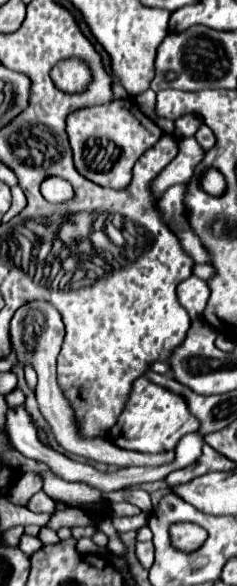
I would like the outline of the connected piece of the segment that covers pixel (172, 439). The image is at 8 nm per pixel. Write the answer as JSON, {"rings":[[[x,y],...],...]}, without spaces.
{"rings":[[[140,377],[132,383],[132,391],[116,425],[122,425],[122,433],[110,431],[110,441],[122,449],[140,453],[172,451],[182,435],[200,429],[200,421],[188,411],[186,401],[180,395],[152,383],[148,377]]]}

